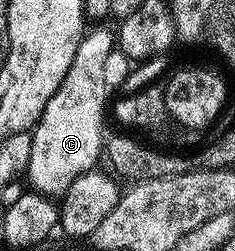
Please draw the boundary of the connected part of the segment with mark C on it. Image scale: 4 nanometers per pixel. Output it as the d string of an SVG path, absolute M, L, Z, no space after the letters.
M112 30L92 31L82 35L79 49L75 49L75 61L71 61L71 69L67 69L67 77L63 77L63 85L59 85L55 97L47 101L47 109L43 109L41 119L31 132L33 140L27 179L33 182L32 190L42 195L60 196L69 188L71 181L75 181L75 177L94 170L103 155L101 122L104 121L105 115L107 119L107 103L105 107L107 88L103 81L103 61L107 61L107 53L115 50L115 35Z

